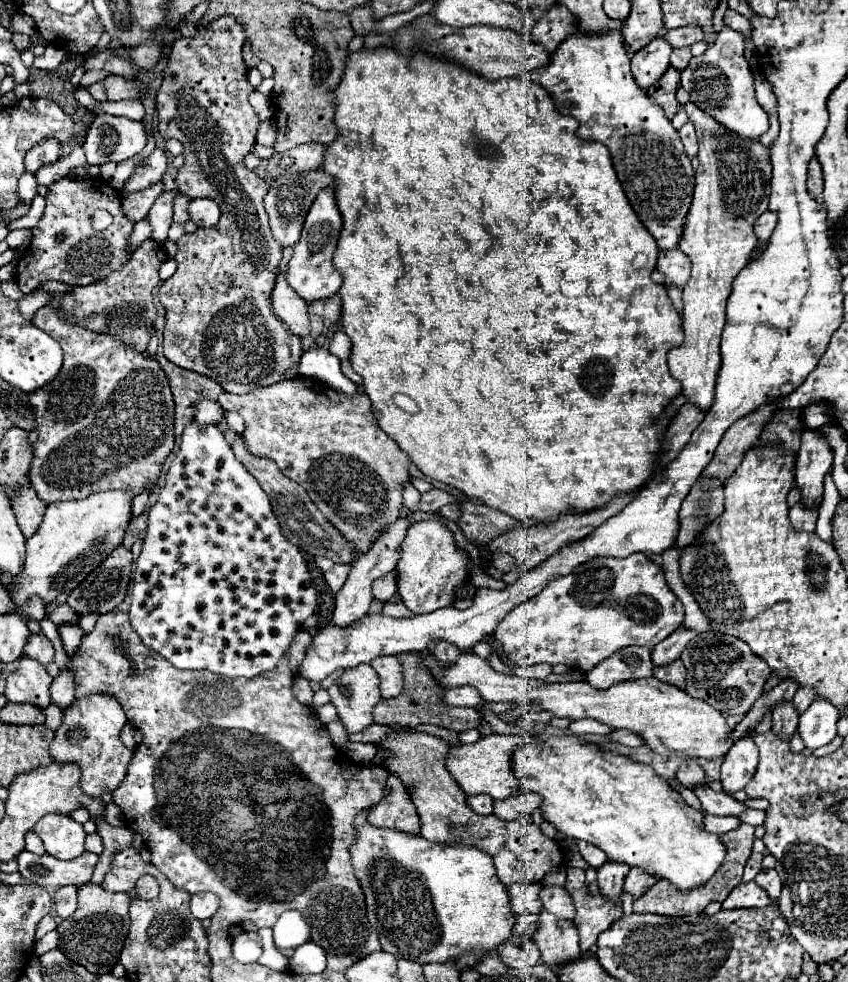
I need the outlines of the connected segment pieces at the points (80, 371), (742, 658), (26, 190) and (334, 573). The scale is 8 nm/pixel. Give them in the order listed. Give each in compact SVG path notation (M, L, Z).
M43 306L33 314L33 326L45 330L55 338L65 354L63 368L53 382L41 390L29 394L29 402L35 408L37 428L29 434L29 442L35 448L31 464L31 486L45 502L87 498L93 492L107 488L131 488L139 494L147 484L157 482L165 458L171 454L173 436L173 396L169 380L159 362L151 356L143 356L135 350L123 348L119 338L109 334L95 334L81 326L69 326L59 318L59 310Z
M713 630L697 634L683 650L681 660L687 668L685 692L691 694L693 698L701 698L703 702L711 704L725 716L727 714L743 716L761 696L763 684L771 676L767 662L755 656L743 640Z
M25 172L25 174L19 178L19 188L17 188L17 192L19 192L19 200L31 202L31 200L33 200L33 196L37 194L35 174L27 174L27 172Z
M349 562L349 564L335 564L329 572L325 572L325 580L327 580L327 584L329 584L333 594L337 594L341 590L341 586L345 584L345 578L349 576L351 566L353 566L353 562Z

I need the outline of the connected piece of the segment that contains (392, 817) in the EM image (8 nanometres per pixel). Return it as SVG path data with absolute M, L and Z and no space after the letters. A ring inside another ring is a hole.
M388 770L387 784L391 792L369 810L367 822L377 828L389 828L405 834L419 834L419 814L413 802L405 794L405 786L399 782L397 774Z

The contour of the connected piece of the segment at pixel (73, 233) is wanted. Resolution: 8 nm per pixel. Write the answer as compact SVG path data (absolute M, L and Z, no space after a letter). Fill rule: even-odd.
M59 178L49 186L45 196L45 212L39 224L33 228L33 240L17 262L17 284L29 294L41 282L59 280L69 286L85 286L107 278L109 272L121 270L131 260L129 238L135 222L123 214L121 196L99 178ZM107 210L113 216L113 224L105 230L93 228L93 214ZM63 236L63 240L59 240Z

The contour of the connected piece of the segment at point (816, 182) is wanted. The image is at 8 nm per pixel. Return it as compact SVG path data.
M811 158L811 162L809 162L807 190L809 190L811 198L817 198L823 192L823 174L821 174L821 164L817 162L817 158Z

